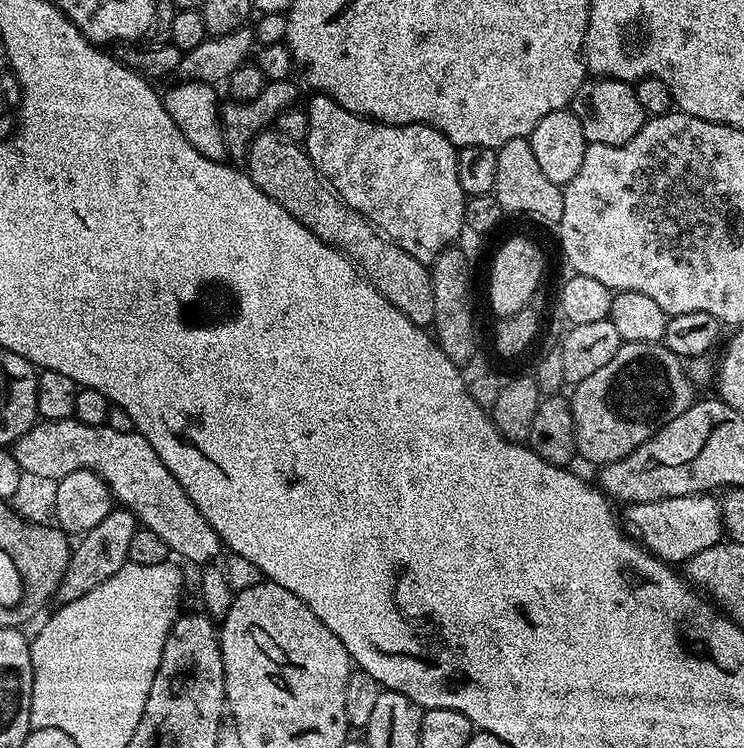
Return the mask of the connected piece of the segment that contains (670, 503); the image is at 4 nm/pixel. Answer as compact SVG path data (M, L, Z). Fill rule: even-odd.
M701 494L633 504L627 509L628 520L636 527L635 535L653 556L673 566L680 566L694 554L721 543L724 519L720 513L720 500L714 497L712 494Z

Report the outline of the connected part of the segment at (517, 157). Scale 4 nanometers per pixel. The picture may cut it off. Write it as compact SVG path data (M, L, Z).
M514 138L496 149L498 154L498 174L494 177L494 195L505 213L525 216L536 224L545 224L555 229L562 218L564 209L564 190L561 185L550 182L534 158L531 139Z

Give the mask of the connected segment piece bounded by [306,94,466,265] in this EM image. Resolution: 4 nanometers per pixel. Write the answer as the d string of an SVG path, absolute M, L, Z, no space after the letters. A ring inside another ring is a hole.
M323 94L313 95L313 100L306 104L308 113L308 138L306 141L306 151L308 157L314 162L314 166L320 172L321 176L327 180L328 185L333 192L344 201L345 204L362 214L371 224L380 229L388 239L392 240L398 246L402 246L402 250L406 250L406 254L410 254L414 258L418 258L418 262L431 265L432 261L438 258L438 254L443 248L455 245L456 240L460 236L460 232L465 231L464 227L464 202L465 195L462 186L458 182L458 166L456 165L456 153L458 151L455 144L450 143L438 130L434 130L428 124L381 124L377 121L368 119L367 116L356 116L350 110L342 107L338 101L333 100L330 96Z

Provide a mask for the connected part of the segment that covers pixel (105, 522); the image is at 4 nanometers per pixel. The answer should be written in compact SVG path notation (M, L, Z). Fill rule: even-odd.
M123 506L113 510L98 524L83 533L79 539L80 544L73 547L71 562L67 566L66 574L54 597L57 605L69 604L78 598L82 598L94 586L106 582L106 578L113 577L118 570L124 568L129 561L128 554L130 543L138 527L138 521L134 512Z

